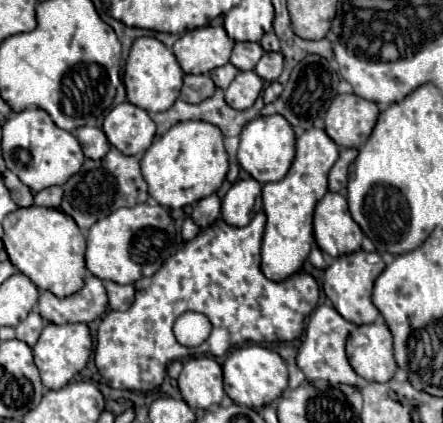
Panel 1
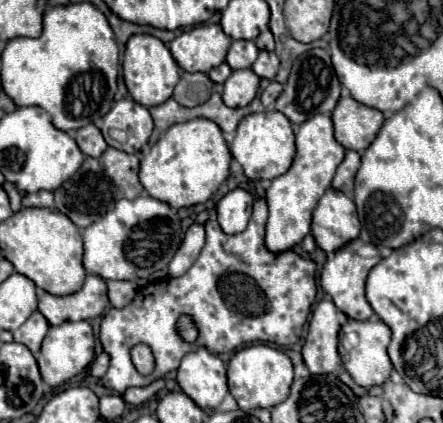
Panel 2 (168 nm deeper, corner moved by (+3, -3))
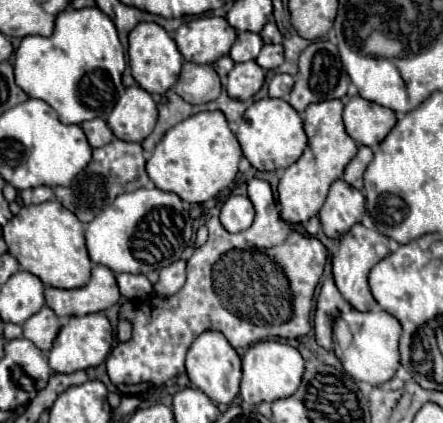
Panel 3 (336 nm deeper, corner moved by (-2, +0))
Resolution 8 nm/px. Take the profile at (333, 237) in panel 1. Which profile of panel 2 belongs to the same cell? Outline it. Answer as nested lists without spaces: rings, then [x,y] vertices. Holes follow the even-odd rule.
[[[328,188],[318,200],[312,218],[312,236],[324,252],[336,252],[360,234],[354,200],[344,192]]]

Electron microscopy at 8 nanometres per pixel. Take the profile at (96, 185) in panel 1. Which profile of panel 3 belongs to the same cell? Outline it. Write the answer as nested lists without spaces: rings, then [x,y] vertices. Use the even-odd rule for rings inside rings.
[[[113,139],[109,145],[101,149],[93,149],[93,159],[89,167],[85,167],[79,173],[79,179],[73,179],[67,187],[55,187],[57,201],[77,215],[79,221],[89,223],[93,221],[117,195],[123,195],[125,191],[137,191],[141,187],[149,187],[149,177],[145,173],[145,151],[139,143],[125,143],[119,139]]]

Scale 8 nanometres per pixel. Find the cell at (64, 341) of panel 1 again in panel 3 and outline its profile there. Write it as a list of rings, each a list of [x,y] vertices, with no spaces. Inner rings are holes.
[[[103,313],[69,317],[61,327],[57,339],[53,341],[53,347],[49,351],[49,367],[55,373],[75,373],[81,369],[95,367],[105,361],[107,353],[111,351],[111,345],[113,345],[113,329]]]

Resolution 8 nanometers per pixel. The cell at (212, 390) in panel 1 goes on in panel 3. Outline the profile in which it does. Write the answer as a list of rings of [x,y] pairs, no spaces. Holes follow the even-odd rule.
[[[205,331],[193,341],[193,345],[187,351],[185,369],[191,385],[201,389],[209,399],[213,399],[213,403],[231,403],[239,393],[241,359],[219,331]]]

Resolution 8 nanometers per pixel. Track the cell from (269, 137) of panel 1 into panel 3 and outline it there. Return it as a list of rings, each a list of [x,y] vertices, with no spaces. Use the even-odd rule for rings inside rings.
[[[271,97],[255,101],[245,111],[235,137],[241,145],[241,151],[247,157],[247,161],[259,171],[287,169],[289,165],[293,165],[301,157],[303,149],[307,147],[307,135],[303,131],[303,123],[301,123],[299,113],[293,111],[293,107],[287,101],[271,99]]]

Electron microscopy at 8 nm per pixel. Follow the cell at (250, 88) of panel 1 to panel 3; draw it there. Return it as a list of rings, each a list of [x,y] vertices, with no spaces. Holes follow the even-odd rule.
[[[255,61],[235,63],[235,67],[229,73],[227,93],[231,99],[247,101],[261,89],[263,83],[265,83],[265,71]]]

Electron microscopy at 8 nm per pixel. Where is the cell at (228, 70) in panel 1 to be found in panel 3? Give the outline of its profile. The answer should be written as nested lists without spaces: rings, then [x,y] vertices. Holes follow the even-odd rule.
[[[225,55],[225,57],[221,57],[221,59],[217,59],[215,63],[213,63],[213,67],[215,67],[215,71],[219,73],[219,77],[225,81],[227,79],[227,73],[233,69],[233,59],[229,57],[229,55]]]

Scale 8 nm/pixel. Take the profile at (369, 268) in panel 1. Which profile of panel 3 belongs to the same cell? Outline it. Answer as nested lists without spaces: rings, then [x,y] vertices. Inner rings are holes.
[[[355,225],[349,233],[345,233],[341,237],[341,245],[337,255],[331,261],[331,269],[333,269],[333,279],[337,289],[341,291],[341,295],[349,301],[351,307],[355,307],[357,311],[371,311],[373,307],[377,307],[377,301],[373,299],[371,291],[369,291],[369,271],[375,263],[379,263],[381,259],[390,254],[389,239],[379,235],[375,228],[367,229],[363,225]]]

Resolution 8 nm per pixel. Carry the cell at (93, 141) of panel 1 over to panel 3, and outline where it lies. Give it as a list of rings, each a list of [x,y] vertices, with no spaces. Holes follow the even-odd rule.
[[[99,117],[81,123],[81,129],[85,131],[87,141],[89,141],[91,147],[105,147],[107,143],[111,143],[115,139],[113,131],[109,131],[107,123],[103,119],[99,119]]]

